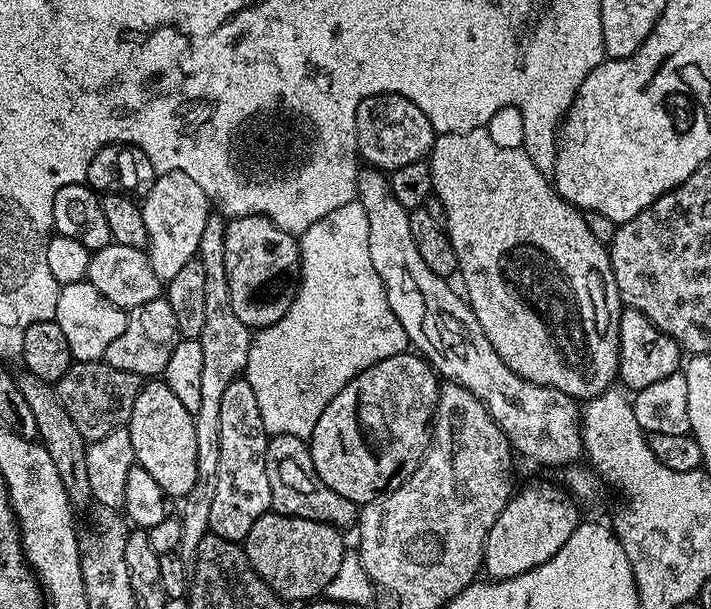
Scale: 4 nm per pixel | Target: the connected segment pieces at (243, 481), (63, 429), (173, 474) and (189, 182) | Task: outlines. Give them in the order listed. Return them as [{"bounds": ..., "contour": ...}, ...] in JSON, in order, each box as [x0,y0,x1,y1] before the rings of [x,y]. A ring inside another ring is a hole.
[{"bounds":[209,379,271,542],"contour":[[[234,379],[223,391],[219,411],[218,482],[215,484],[214,502],[211,503],[209,529],[211,535],[243,542],[250,534],[250,526],[258,522],[271,509],[270,481],[266,478],[264,451],[269,435],[258,414],[258,398],[250,390],[246,379]]]},{"bounds":[16,370,93,510],"contour":[[[27,370],[20,372],[16,376],[16,384],[19,386],[23,398],[29,403],[30,410],[33,411],[37,437],[48,450],[57,467],[71,506],[80,510],[88,504],[91,505],[93,499],[90,478],[87,477],[85,452],[88,445],[87,441],[79,434],[77,426],[70,419],[70,414],[66,413],[65,407],[62,406],[61,400],[57,397],[55,387],[38,378],[33,372]]]},{"bounds":[127,378,198,498],"contour":[[[152,378],[141,383],[138,398],[134,398],[134,410],[127,422],[130,442],[134,446],[136,464],[151,474],[154,482],[166,490],[170,498],[183,498],[194,488],[198,473],[198,443],[195,438],[193,413],[178,402],[178,397],[163,379]]]},{"bounds":[140,172,210,281],"contour":[[[161,172],[148,191],[143,193],[140,213],[142,222],[146,222],[146,251],[150,266],[160,281],[170,281],[188,260],[197,255],[197,240],[210,213],[209,198],[202,186],[184,172]]]}]

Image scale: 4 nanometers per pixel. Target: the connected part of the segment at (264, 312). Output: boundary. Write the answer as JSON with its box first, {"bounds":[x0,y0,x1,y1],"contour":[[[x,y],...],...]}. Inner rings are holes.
{"bounds":[225,216,300,330],"contour":[[[238,216],[227,221],[225,272],[230,305],[238,321],[250,330],[278,322],[290,310],[300,282],[300,246],[297,237],[264,216]]]}

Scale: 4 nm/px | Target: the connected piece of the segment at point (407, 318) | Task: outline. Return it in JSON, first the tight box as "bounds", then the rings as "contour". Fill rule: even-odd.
{"bounds":[354,166,584,465],"contour":[[[371,166],[363,170],[365,172],[355,177],[354,183],[360,204],[366,210],[366,222],[370,222],[370,262],[374,262],[378,278],[382,278],[390,310],[394,310],[394,318],[402,322],[402,330],[406,330],[409,345],[445,381],[462,385],[470,394],[474,394],[474,398],[481,400],[490,418],[500,427],[502,434],[506,434],[509,444],[519,455],[521,452],[526,459],[536,464],[575,465],[579,461],[576,459],[584,456],[584,443],[580,437],[582,416],[577,401],[562,394],[562,390],[547,388],[514,374],[514,370],[510,370],[510,366],[498,358],[498,350],[490,346],[490,338],[486,338],[482,326],[478,326],[478,318],[467,299],[457,289],[456,293],[445,277],[434,274],[434,270],[422,262],[422,254],[418,254],[418,246],[414,246],[414,238],[410,235],[409,209],[404,208],[398,198],[394,198],[389,177]]]}

